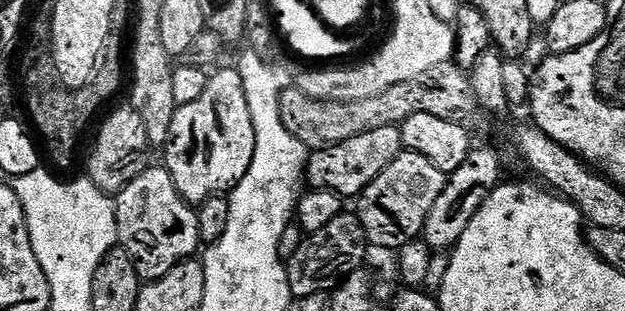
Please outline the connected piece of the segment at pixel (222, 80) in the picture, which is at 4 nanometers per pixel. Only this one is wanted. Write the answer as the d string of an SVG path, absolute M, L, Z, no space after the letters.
M236 67L220 68L210 75L203 94L199 94L195 102L187 102L177 107L175 118L171 118L171 134L163 149L163 166L175 182L175 190L179 190L183 199L194 206L202 205L212 196L224 197L232 193L237 183L247 174L251 158L255 158L255 126L251 122L251 106L247 106L243 78Z

